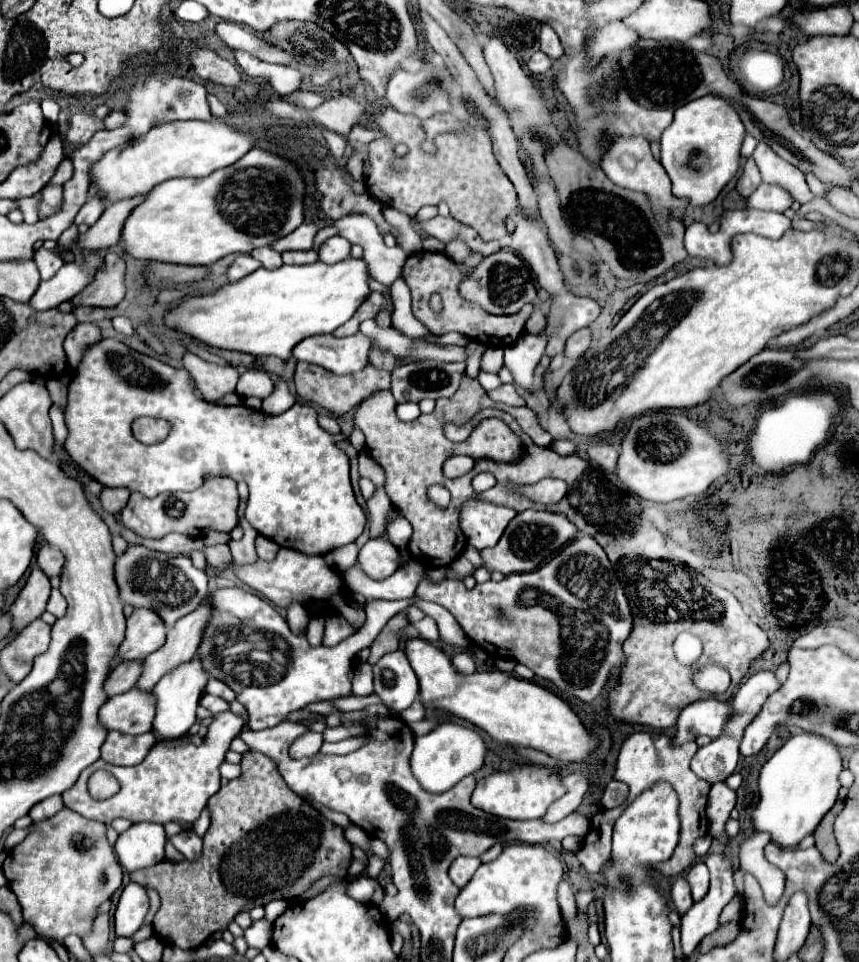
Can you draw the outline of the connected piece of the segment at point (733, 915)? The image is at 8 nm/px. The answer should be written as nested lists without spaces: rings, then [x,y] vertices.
[[[737,895],[721,913],[721,923],[727,923],[731,919],[739,921],[741,919],[741,911],[743,911],[743,901],[741,901],[741,895]]]

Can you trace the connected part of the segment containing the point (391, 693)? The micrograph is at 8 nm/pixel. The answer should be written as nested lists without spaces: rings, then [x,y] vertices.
[[[401,649],[381,657],[373,667],[375,675],[375,695],[389,707],[391,717],[401,719],[401,713],[417,699],[419,685],[417,675],[411,669],[405,653]]]

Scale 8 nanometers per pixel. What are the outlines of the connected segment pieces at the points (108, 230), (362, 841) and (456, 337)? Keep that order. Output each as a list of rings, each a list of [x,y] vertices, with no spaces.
[[[133,197],[133,199],[125,199],[125,201],[107,205],[103,215],[99,217],[99,221],[95,225],[91,225],[85,235],[77,237],[75,247],[81,251],[101,251],[101,249],[115,247],[119,243],[123,221],[127,219],[129,211],[135,205],[139,205],[141,201],[143,201],[143,197]]]
[[[351,825],[349,829],[345,829],[345,837],[347,837],[347,841],[351,843],[351,845],[357,845],[359,849],[363,849],[365,851],[365,855],[369,857],[369,855],[373,855],[371,853],[371,849],[369,849],[369,835],[361,829],[361,827],[355,827],[355,825]]]
[[[447,333],[441,336],[433,336],[428,335],[427,337],[423,337],[425,341],[429,341],[439,345],[458,345],[458,346],[466,346],[469,343],[469,338],[465,337],[459,333]]]

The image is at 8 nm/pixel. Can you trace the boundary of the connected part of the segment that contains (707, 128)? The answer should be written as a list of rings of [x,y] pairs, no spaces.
[[[705,95],[701,99],[681,105],[675,111],[673,123],[661,135],[661,165],[665,167],[673,183],[673,195],[679,199],[687,199],[689,207],[701,207],[711,203],[739,169],[739,149],[741,149],[743,137],[745,137],[745,127],[737,111],[729,107],[725,99],[715,95]]]

